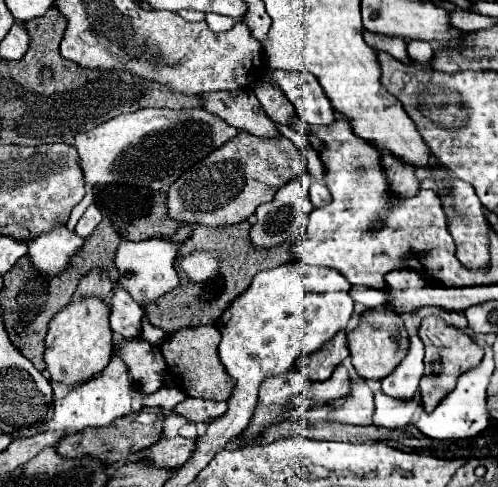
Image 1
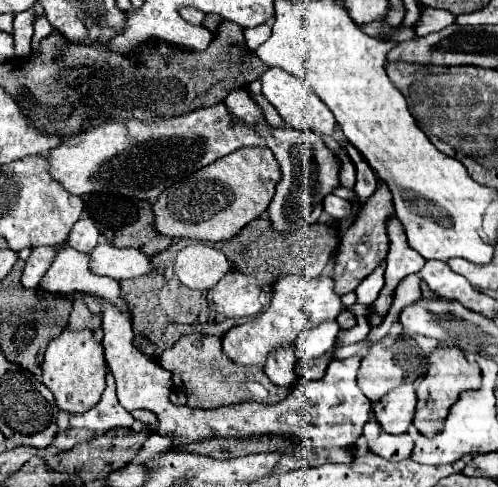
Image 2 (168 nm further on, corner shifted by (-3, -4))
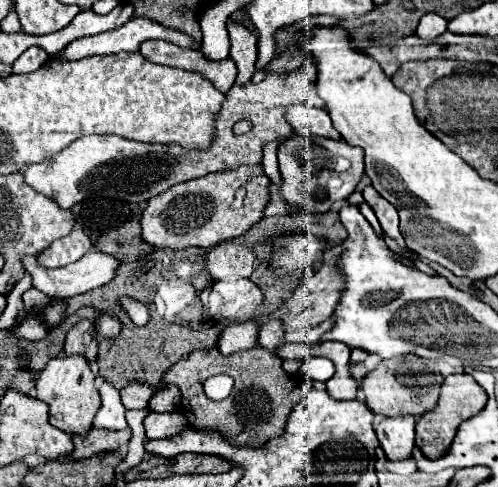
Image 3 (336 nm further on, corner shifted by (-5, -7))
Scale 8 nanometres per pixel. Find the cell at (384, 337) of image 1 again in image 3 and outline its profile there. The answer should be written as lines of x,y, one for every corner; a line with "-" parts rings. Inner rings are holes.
374,369
370,375
362,379
362,393
366,395
368,407
384,417
404,417
404,415
424,415
424,411
434,411
438,397
442,375
438,375
438,385
430,387
404,387
398,383
396,375
386,369

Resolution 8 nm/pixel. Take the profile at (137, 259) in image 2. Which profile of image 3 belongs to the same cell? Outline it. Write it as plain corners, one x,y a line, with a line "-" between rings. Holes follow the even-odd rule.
96,249
88,251
88,255
80,257
76,263
64,265
64,267
58,267
58,269
40,267
40,263
36,261
36,257
24,257
24,267
32,275
32,285
38,291
42,291
44,295
48,295
50,299
70,299
74,295
80,295
80,293
86,293
90,289
106,285
114,277
118,265
120,263
112,255
104,255
104,253
96,251

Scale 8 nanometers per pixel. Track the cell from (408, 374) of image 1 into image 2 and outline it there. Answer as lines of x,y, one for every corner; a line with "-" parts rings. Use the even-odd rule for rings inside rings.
404,384
382,396
378,404
374,404
374,414
386,432
400,434
406,432
406,428
412,424
414,408
416,408
414,384

